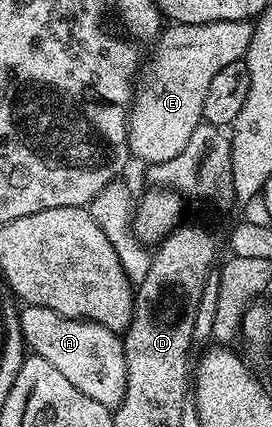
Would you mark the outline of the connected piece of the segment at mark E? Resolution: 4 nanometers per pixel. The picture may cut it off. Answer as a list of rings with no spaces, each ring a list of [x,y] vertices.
[[[245,19],[212,23],[175,23],[168,26],[154,44],[149,58],[142,64],[141,74],[133,91],[131,109],[127,116],[128,152],[134,158],[136,155],[137,158],[144,159],[144,164],[147,165],[170,161],[177,153],[181,153],[193,131],[199,123],[204,122],[205,92],[213,82],[213,77],[217,77],[218,71],[225,69],[225,65],[238,63],[246,56],[254,32],[254,26]]]

